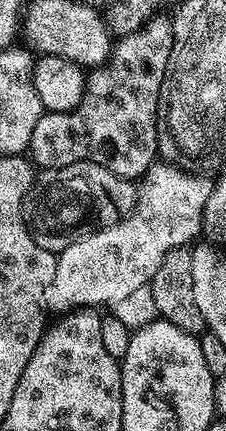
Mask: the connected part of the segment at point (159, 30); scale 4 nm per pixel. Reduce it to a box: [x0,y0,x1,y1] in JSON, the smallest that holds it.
[27,16,174,179]

